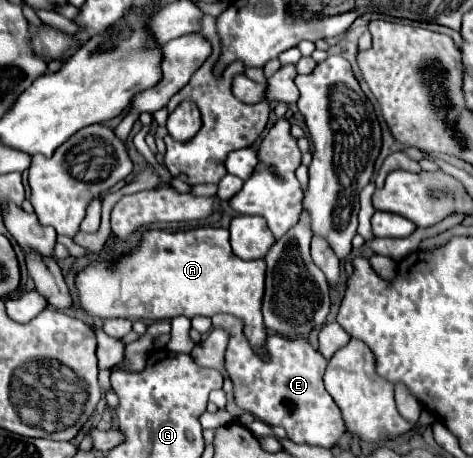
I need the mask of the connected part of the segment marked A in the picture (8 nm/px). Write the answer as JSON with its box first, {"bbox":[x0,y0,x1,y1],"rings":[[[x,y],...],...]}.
{"bbox":[75,227,267,361],"rings":[[[201,227],[201,229],[191,229],[191,231],[147,231],[143,235],[143,241],[139,247],[127,255],[121,257],[119,261],[107,263],[107,261],[95,261],[83,271],[77,273],[75,279],[77,291],[79,291],[79,303],[83,305],[83,311],[109,319],[109,317],[125,317],[125,319],[149,319],[149,321],[169,321],[177,315],[183,315],[187,319],[193,317],[213,317],[217,313],[227,313],[243,321],[243,333],[247,341],[251,343],[253,351],[267,361],[267,349],[265,339],[267,339],[267,327],[263,323],[263,313],[261,313],[261,303],[263,303],[263,293],[265,293],[265,261],[243,261],[239,259],[229,245],[229,231],[227,229],[215,229],[215,227]]]}

